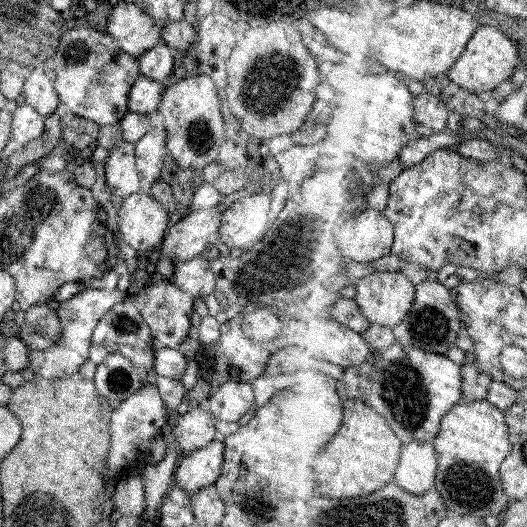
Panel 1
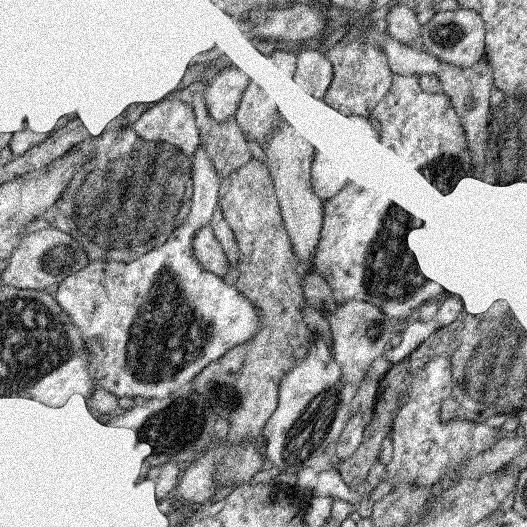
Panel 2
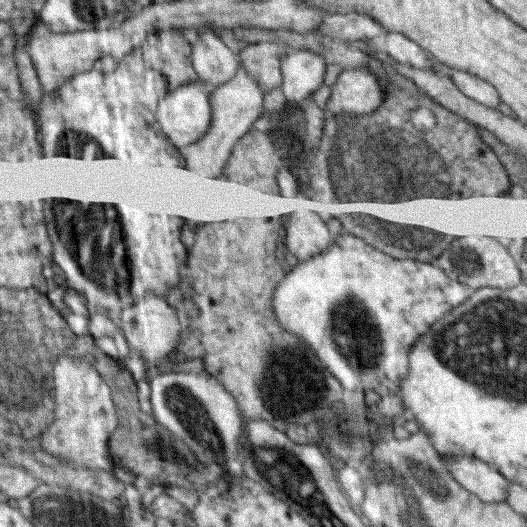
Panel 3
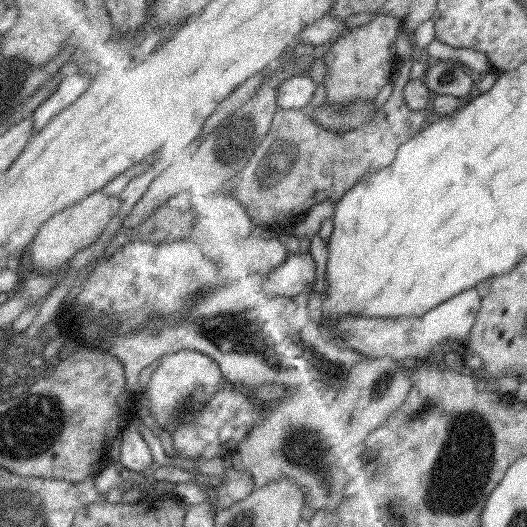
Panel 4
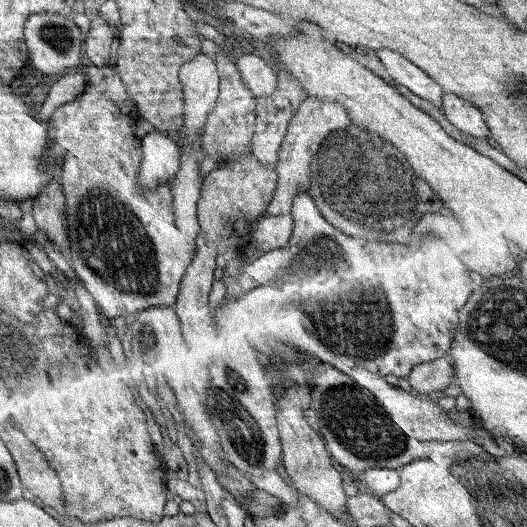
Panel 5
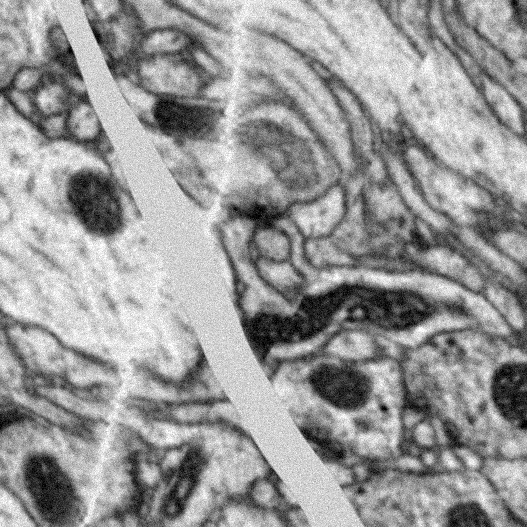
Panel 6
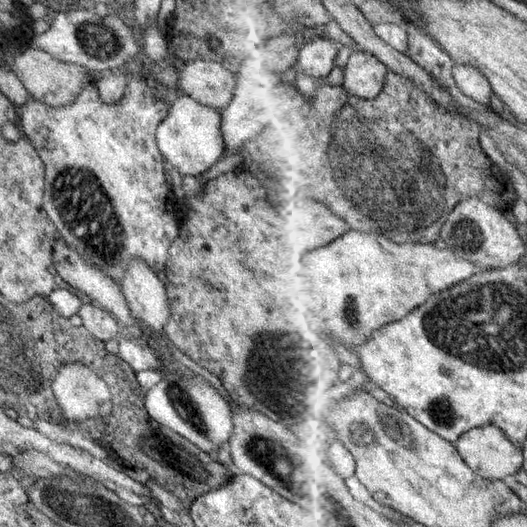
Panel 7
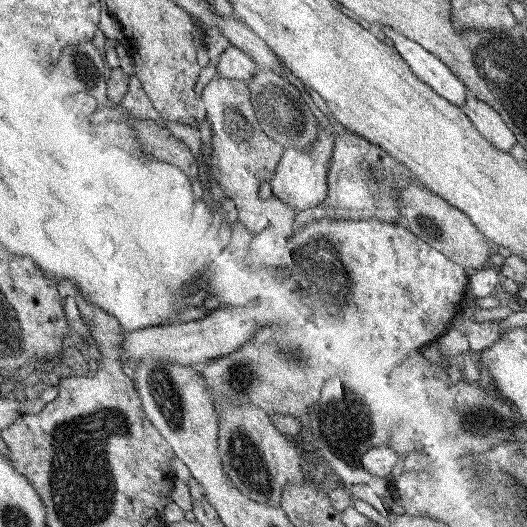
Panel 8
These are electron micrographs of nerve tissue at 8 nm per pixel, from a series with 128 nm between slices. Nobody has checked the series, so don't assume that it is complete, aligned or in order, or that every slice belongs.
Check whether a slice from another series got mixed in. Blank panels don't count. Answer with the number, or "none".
1

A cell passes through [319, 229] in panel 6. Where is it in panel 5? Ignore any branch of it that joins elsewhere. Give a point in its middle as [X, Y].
[314, 122]

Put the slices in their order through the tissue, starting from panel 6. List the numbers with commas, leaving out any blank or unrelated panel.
6, 4, 8, 5, 2, 3, 7

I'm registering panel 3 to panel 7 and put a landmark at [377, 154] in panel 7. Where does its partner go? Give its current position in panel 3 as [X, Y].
[379, 158]

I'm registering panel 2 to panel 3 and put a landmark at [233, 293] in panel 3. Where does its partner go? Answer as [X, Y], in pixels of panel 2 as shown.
[278, 293]

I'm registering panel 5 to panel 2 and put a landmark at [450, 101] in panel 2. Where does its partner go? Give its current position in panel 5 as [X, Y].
[58, 99]

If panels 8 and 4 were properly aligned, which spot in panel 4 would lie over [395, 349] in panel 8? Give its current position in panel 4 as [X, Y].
[111, 360]

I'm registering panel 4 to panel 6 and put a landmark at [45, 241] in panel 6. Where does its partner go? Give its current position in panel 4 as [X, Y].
[449, 215]

